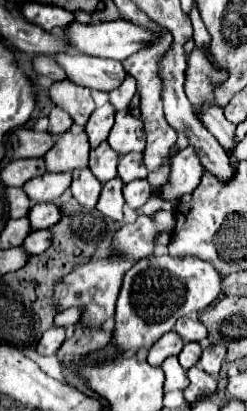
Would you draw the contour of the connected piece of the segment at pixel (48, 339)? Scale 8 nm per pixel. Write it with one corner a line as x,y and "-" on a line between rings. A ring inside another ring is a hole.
52,327
52,329
48,329
42,335
36,351
40,355
52,355
52,353
56,353
60,349
60,345
64,343
64,337
66,337
66,329
64,327

